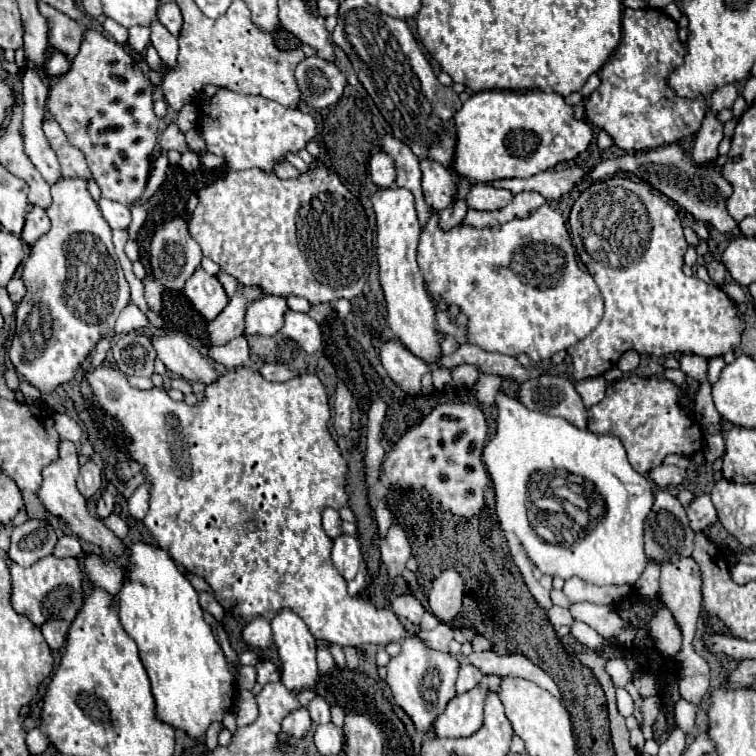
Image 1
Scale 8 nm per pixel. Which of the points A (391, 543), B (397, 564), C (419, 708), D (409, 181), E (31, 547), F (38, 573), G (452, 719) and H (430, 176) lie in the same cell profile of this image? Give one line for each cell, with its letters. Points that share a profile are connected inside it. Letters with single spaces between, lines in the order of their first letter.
A B
C
D
E
F
G
H

